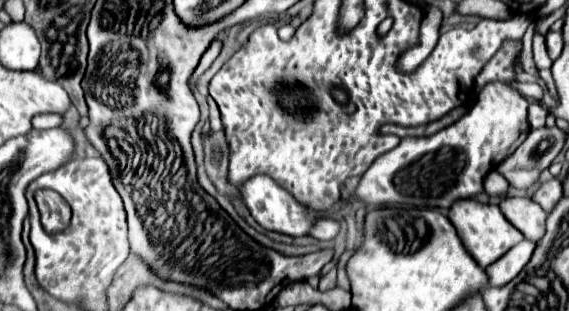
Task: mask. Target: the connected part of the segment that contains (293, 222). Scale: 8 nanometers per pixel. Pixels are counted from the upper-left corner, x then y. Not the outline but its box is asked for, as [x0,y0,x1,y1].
[240,176,324,236]

